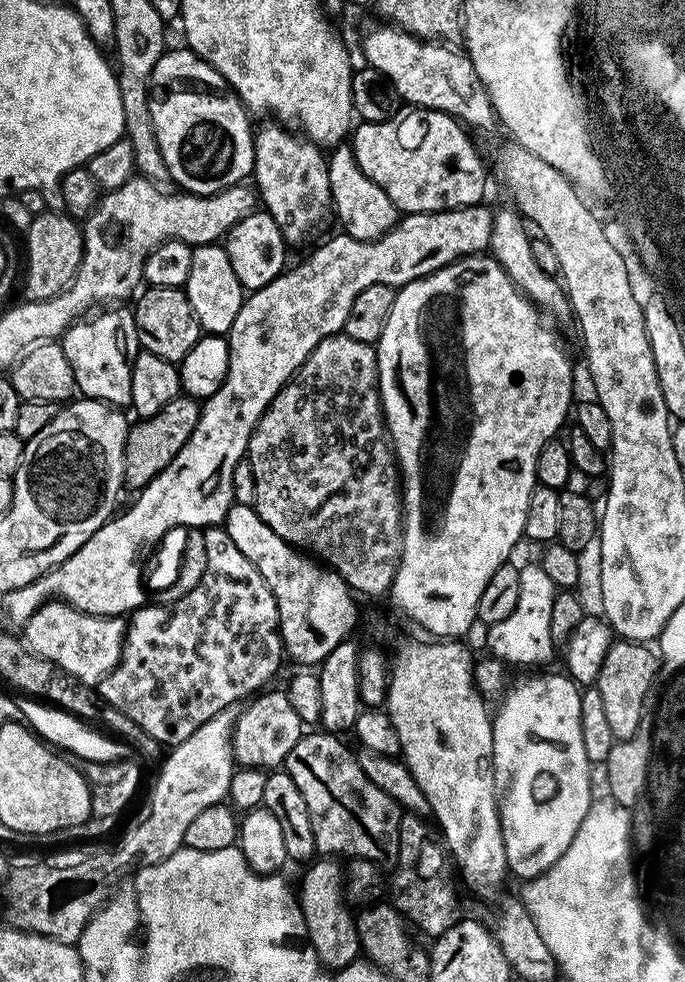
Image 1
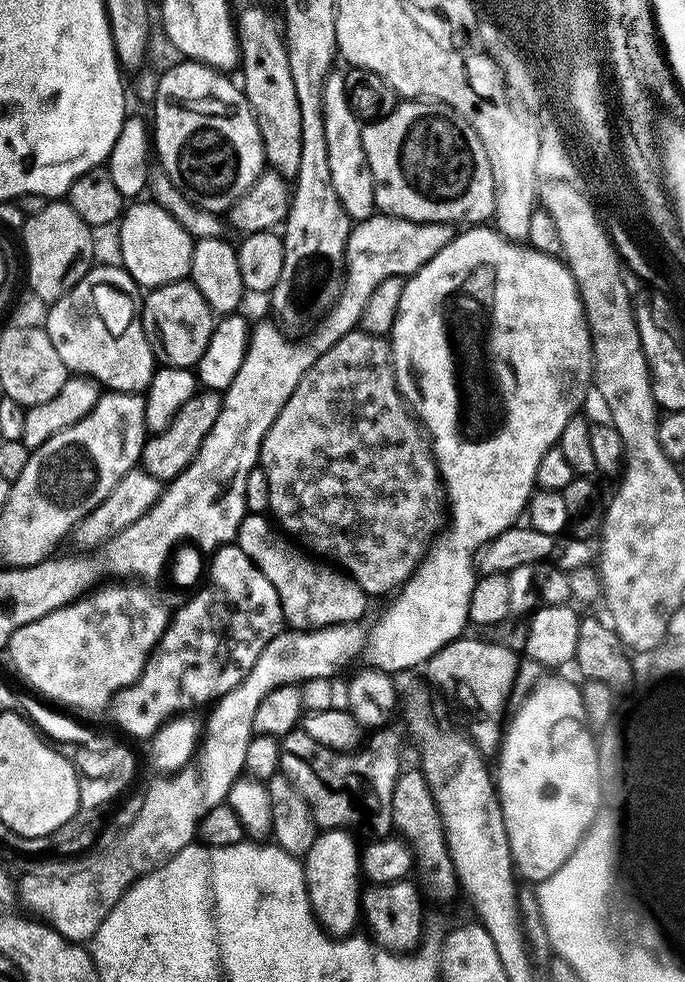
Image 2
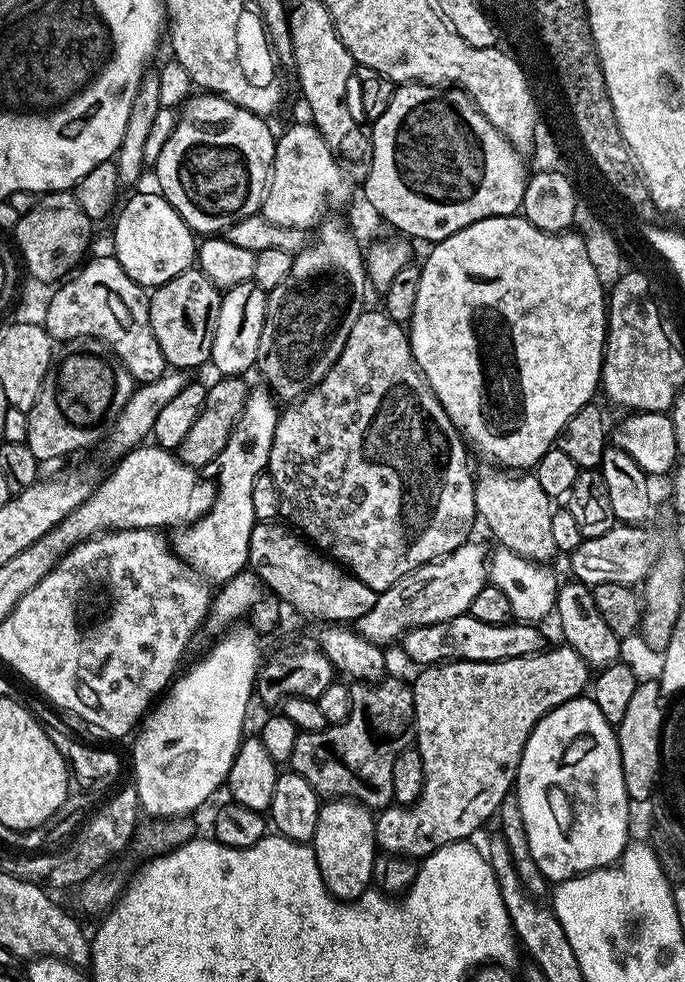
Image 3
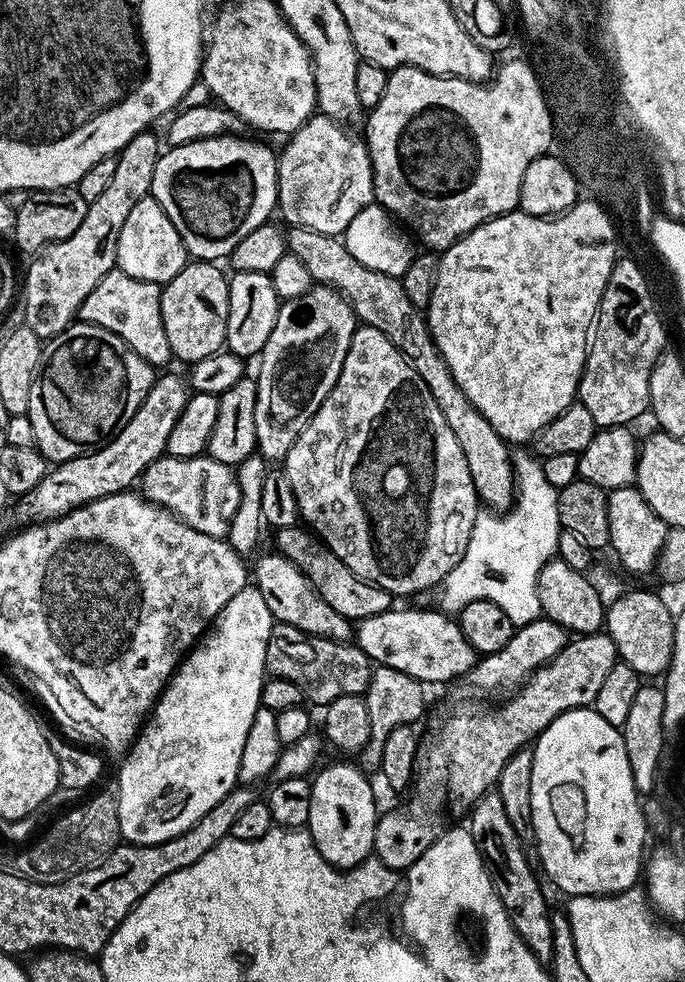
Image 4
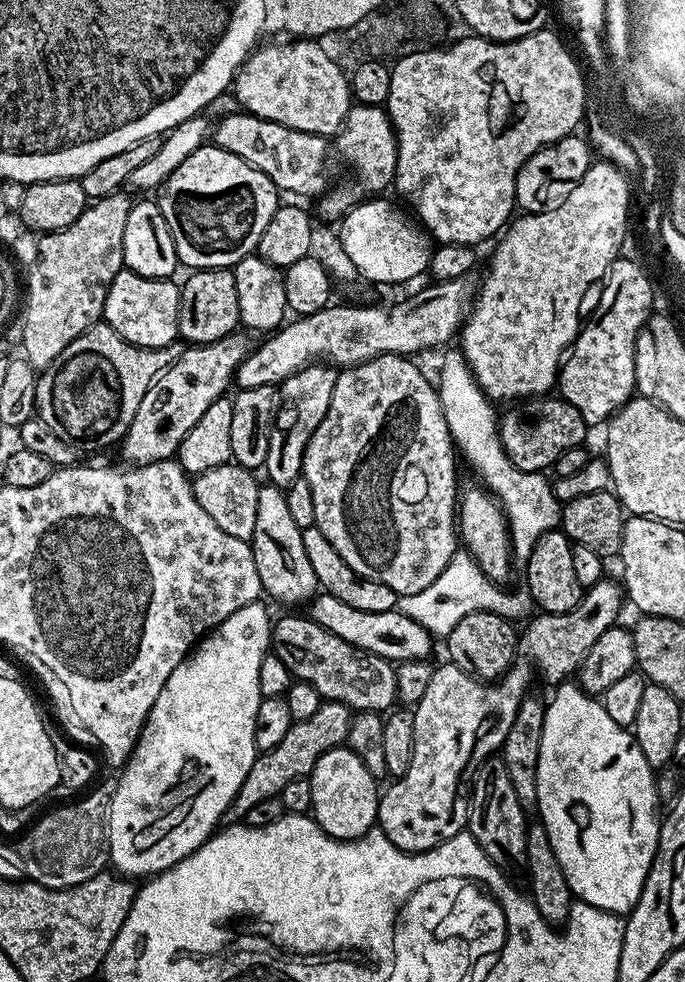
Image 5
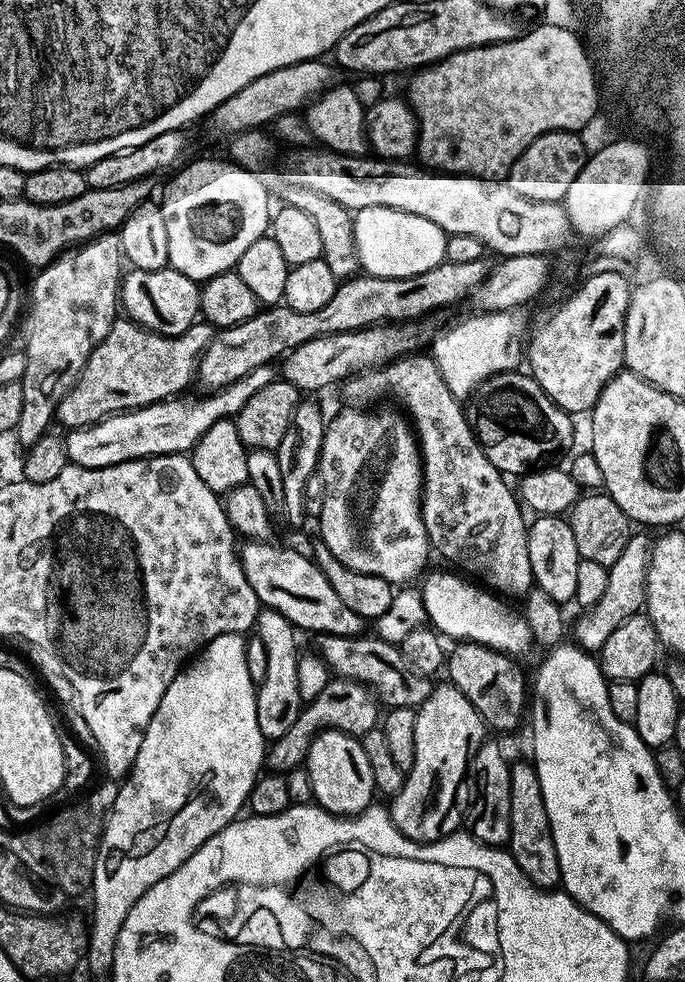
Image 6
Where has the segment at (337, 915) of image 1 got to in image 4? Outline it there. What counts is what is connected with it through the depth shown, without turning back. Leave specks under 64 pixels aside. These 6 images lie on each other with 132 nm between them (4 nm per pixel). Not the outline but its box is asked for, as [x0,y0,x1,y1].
[306,764,378,870]

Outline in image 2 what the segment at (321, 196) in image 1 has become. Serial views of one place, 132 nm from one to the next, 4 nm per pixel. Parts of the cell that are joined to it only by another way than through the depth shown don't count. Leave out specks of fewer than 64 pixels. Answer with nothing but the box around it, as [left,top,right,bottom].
[234,4,302,178]

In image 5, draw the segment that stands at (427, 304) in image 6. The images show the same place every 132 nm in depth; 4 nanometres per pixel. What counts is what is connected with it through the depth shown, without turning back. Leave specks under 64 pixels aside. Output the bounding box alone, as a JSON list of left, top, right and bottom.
[119,330,254,465]

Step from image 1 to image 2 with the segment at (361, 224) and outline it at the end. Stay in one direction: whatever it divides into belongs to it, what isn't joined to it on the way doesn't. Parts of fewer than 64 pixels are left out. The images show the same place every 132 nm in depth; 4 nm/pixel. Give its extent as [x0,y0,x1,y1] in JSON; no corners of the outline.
[322,71,377,222]

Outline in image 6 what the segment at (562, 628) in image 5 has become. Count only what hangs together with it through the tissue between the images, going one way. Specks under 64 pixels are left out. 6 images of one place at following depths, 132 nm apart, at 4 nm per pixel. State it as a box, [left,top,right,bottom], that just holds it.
[390,534,652,844]

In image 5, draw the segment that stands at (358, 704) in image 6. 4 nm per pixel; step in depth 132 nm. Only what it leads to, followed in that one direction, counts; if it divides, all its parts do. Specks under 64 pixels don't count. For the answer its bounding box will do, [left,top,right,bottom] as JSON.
[224,700,354,822]

